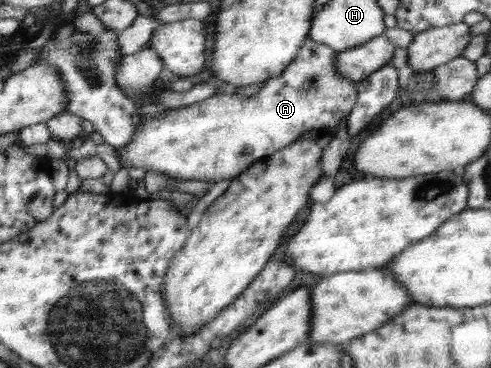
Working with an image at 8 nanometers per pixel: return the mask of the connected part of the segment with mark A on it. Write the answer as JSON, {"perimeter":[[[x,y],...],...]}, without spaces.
{"perimeter":[[[308,37],[295,60],[292,60],[288,68],[280,73],[280,77],[268,80],[253,97],[242,97],[236,93],[219,93],[190,106],[167,110],[159,118],[146,117],[142,126],[136,130],[136,136],[131,139],[131,143],[119,148],[118,158],[121,167],[128,169],[135,166],[146,171],[163,172],[174,178],[216,183],[227,178],[233,179],[258,159],[287,147],[308,131],[335,129],[348,118],[350,111],[358,102],[358,83],[354,83],[354,80],[342,79],[340,73],[336,71],[338,55],[334,48],[326,44],[318,44]]]}

